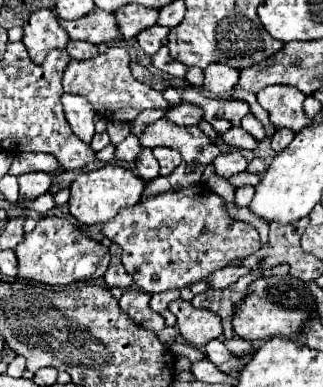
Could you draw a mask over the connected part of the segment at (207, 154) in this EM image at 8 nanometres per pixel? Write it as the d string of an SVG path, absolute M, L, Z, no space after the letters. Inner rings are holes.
M160 118L152 124L148 124L140 136L140 144L142 146L148 146L148 148L156 148L156 146L168 146L168 148L174 148L182 154L182 164L180 168L176 168L172 174L168 176L162 176L162 178L156 178L152 182L146 184L146 190L144 190L144 198L150 196L150 194L156 194L156 190L170 190L170 188L184 188L184 186L192 186L192 184L198 184L200 182L200 174L204 172L204 168L220 154L218 146L212 144L198 126L178 126L166 118Z

